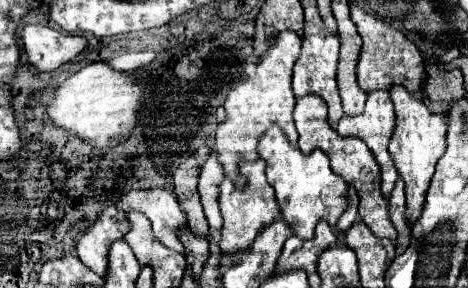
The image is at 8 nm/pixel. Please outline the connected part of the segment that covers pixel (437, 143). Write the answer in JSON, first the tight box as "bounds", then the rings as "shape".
{"bounds":[388,86,448,224],"shape":[[[394,86],[390,90],[390,96],[394,102],[394,110],[396,110],[396,130],[394,130],[394,136],[390,140],[388,152],[394,160],[394,166],[400,174],[400,178],[404,180],[404,186],[406,186],[406,220],[410,224],[414,224],[422,214],[428,184],[430,184],[430,178],[434,174],[434,166],[446,150],[448,120],[444,114],[428,112],[424,102],[416,96],[410,96],[410,92],[406,88]]]}

